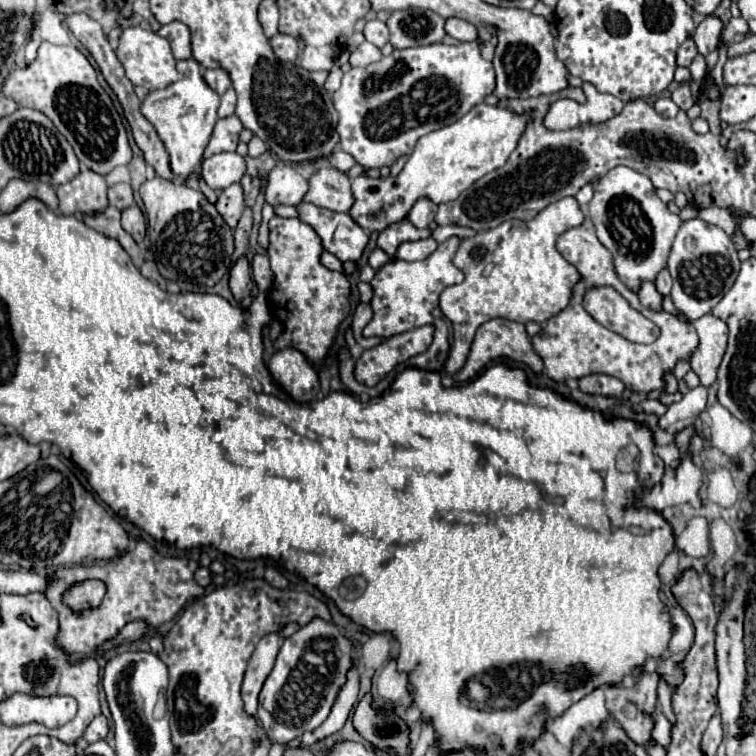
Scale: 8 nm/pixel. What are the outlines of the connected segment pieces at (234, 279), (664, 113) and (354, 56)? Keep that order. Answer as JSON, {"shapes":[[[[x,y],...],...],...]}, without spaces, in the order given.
{"shapes":[[[[247,257],[237,259],[237,263],[229,271],[229,287],[237,301],[241,301],[243,297],[247,297],[251,293],[253,281],[251,281],[251,265],[249,265]]],[[[659,97],[655,101],[655,111],[661,115],[661,117],[675,117],[679,107],[671,101],[671,99],[665,99],[665,97]]],[[[363,41],[363,43],[351,53],[349,63],[351,63],[351,67],[367,67],[367,65],[379,61],[381,57],[383,57],[383,55],[381,55],[379,47],[371,45],[369,41]]]]}

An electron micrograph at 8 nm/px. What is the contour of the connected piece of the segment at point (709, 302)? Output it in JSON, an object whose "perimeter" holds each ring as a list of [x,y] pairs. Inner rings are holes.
{"perimeter":[[[695,217],[681,225],[675,243],[669,253],[667,267],[673,277],[671,299],[675,307],[695,321],[707,313],[723,299],[723,295],[733,287],[739,275],[739,257],[733,239],[717,225],[709,225]]]}

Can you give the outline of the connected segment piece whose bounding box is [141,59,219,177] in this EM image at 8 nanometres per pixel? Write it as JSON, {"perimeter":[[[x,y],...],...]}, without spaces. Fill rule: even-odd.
{"perimeter":[[[195,59],[177,61],[177,71],[181,77],[175,83],[167,85],[165,89],[153,89],[141,101],[141,113],[153,123],[155,131],[165,143],[171,157],[173,173],[179,177],[187,177],[201,161],[205,145],[209,143],[209,137],[217,123],[219,93],[205,83]]]}

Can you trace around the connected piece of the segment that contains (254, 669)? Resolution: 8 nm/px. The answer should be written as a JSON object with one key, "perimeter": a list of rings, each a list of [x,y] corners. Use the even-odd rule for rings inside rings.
{"perimeter":[[[271,633],[271,635],[265,635],[259,645],[255,647],[251,659],[249,659],[249,665],[247,665],[247,671],[245,671],[245,679],[243,679],[243,689],[241,689],[241,697],[243,697],[243,705],[245,705],[245,713],[255,717],[257,713],[257,697],[259,697],[259,691],[267,679],[267,675],[271,673],[273,665],[275,665],[275,657],[279,653],[279,647],[281,647],[281,639],[279,635]]]}

